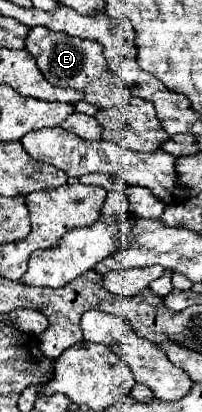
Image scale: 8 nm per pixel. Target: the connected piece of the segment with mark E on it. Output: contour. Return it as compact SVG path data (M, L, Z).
M33 27L27 35L25 49L35 57L41 73L49 83L53 83L55 87L71 87L77 91L85 91L85 99L97 105L99 109L125 105L131 99L129 89L121 83L121 79L117 79L117 75L113 75L113 71L109 71L101 53L101 45L97 41L71 37L67 33L57 33L47 27Z

